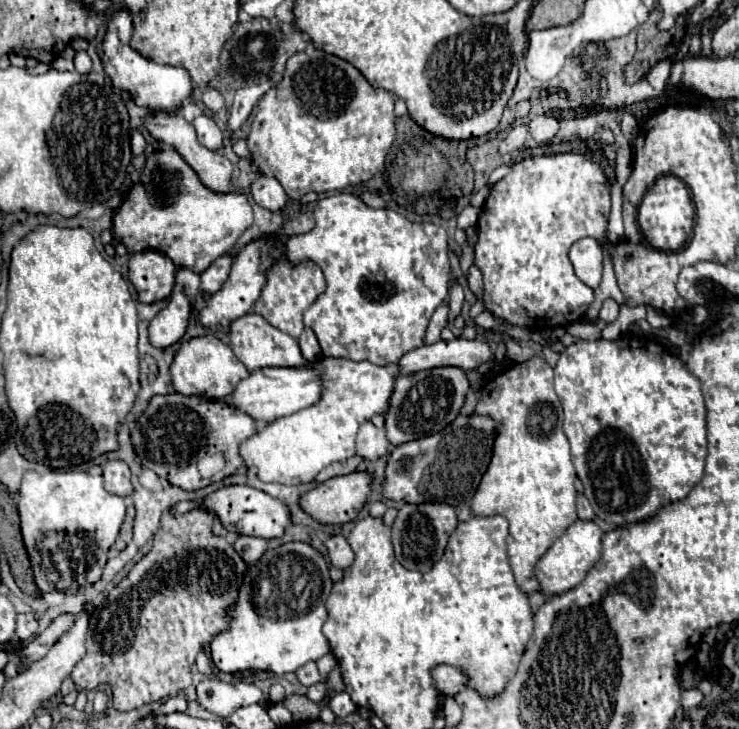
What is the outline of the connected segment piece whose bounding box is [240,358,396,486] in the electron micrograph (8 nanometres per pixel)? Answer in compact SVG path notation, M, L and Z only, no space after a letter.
M322 358L316 366L322 372L324 382L324 394L320 400L310 408L270 422L240 446L246 466L264 482L288 486L312 482L324 466L348 460L356 454L354 442L360 422L370 420L374 414L388 412L388 398L396 382L392 366L352 362L346 358Z

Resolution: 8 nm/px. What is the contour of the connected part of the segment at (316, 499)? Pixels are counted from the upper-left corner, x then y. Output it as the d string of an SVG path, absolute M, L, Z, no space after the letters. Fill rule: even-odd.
M350 472L344 476L336 476L336 478L330 478L328 482L318 484L314 490L302 494L300 506L320 524L342 526L358 516L360 508L366 504L368 496L372 492L372 482L374 482L374 476L370 472Z

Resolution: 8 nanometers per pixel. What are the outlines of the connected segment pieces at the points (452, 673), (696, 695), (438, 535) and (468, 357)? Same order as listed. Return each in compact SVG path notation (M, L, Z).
M438 664L430 670L432 674L432 684L436 690L440 690L446 696L454 696L458 694L462 688L466 688L466 674L456 670L454 666L446 666L446 664Z
M697 688L684 690L681 696L681 706L683 709L697 707L701 704L703 698L703 694Z
M404 504L398 510L398 516L392 526L392 544L394 544L394 554L396 560L406 568L406 570L418 570L418 572L428 572L444 554L444 548L448 544L450 534L454 532L458 520L456 512L448 504Z
M454 338L450 342L438 340L406 352L398 360L398 376L408 376L420 370L430 370L438 366L458 366L462 370L478 368L482 362L492 358L490 346L480 340Z

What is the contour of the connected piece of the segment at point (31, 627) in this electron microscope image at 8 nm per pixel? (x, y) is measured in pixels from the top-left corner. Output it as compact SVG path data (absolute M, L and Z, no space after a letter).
M26 612L26 614L18 614L18 620L16 620L16 636L20 640L30 640L38 630L38 620L34 618L32 612Z

